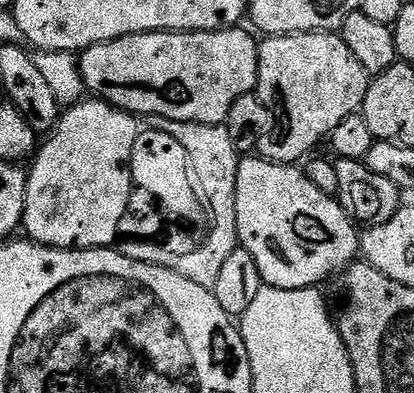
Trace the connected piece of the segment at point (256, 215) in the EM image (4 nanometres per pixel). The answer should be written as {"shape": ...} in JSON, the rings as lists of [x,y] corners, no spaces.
{"shape":[[[241,157],[236,177],[236,237],[242,249],[254,256],[263,285],[279,290],[319,287],[331,274],[339,275],[352,265],[360,246],[356,233],[356,223],[339,201],[310,184],[299,165]]]}

